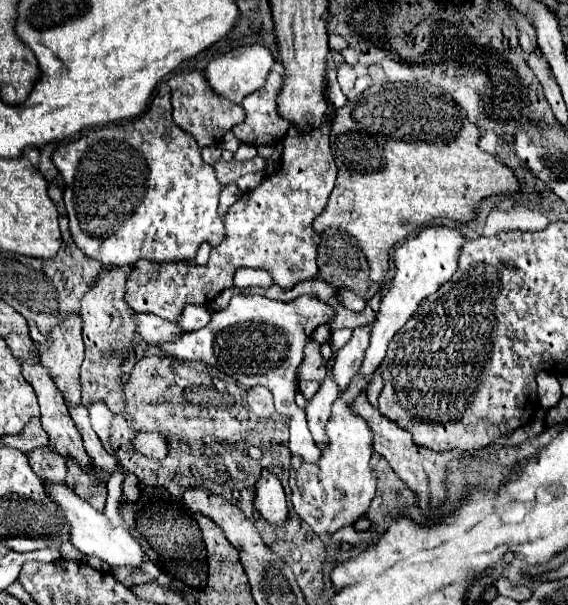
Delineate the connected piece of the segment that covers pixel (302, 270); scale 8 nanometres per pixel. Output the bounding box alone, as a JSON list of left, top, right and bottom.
[126,122,336,320]

